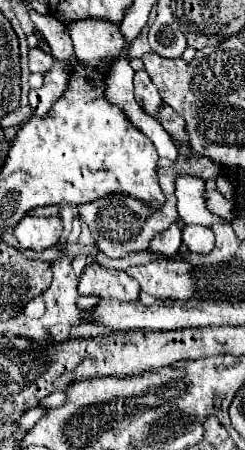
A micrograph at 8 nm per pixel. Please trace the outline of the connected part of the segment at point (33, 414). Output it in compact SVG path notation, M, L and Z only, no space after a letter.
M40 407L28 409L28 411L18 419L18 431L20 431L20 433L30 431L30 429L32 429L32 425L34 425L42 415L44 415L44 409L40 409Z

